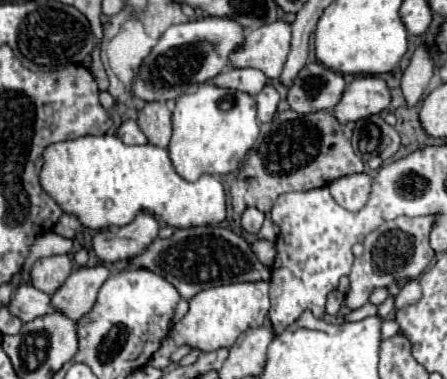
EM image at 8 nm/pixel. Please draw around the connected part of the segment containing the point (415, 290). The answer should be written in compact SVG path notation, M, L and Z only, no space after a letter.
M409 280L409 282L399 290L399 294L395 296L395 308L401 310L401 308L417 302L419 298L421 298L421 286L419 286L419 282L417 282L417 280Z

